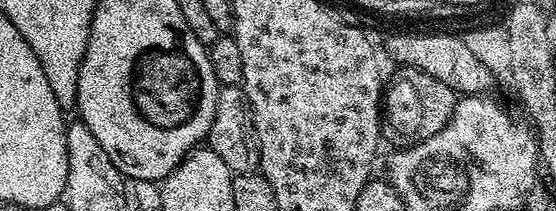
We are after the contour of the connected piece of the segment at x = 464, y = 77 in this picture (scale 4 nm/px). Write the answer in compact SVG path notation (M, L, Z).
M395 34L387 42L390 58L400 67L426 72L443 80L447 88L457 91L458 95L484 95L495 82L495 75L467 48L461 36L456 34Z

